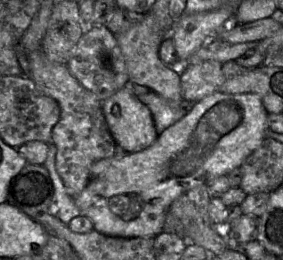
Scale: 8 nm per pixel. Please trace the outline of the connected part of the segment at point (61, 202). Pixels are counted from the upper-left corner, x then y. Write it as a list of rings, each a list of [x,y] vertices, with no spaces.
[[[54,143],[47,144],[49,149],[43,166],[49,172],[54,187],[54,197],[49,208],[49,214],[67,225],[73,218],[82,215],[82,212],[75,204],[74,198],[66,192],[63,181],[56,170],[56,147]]]

